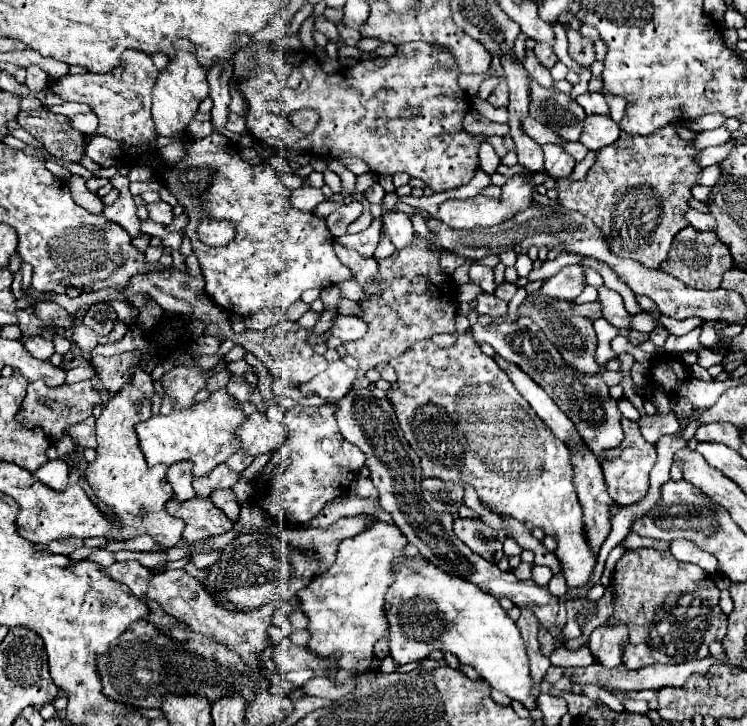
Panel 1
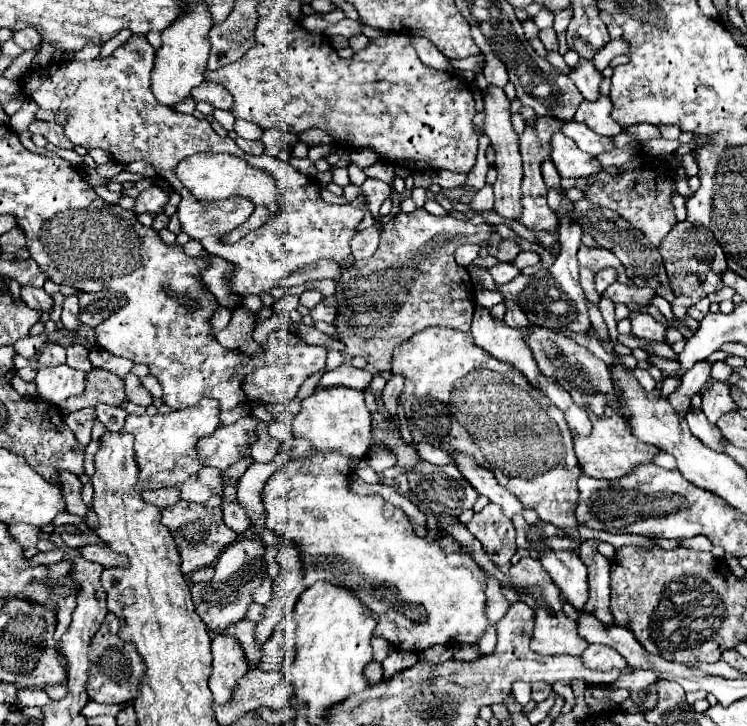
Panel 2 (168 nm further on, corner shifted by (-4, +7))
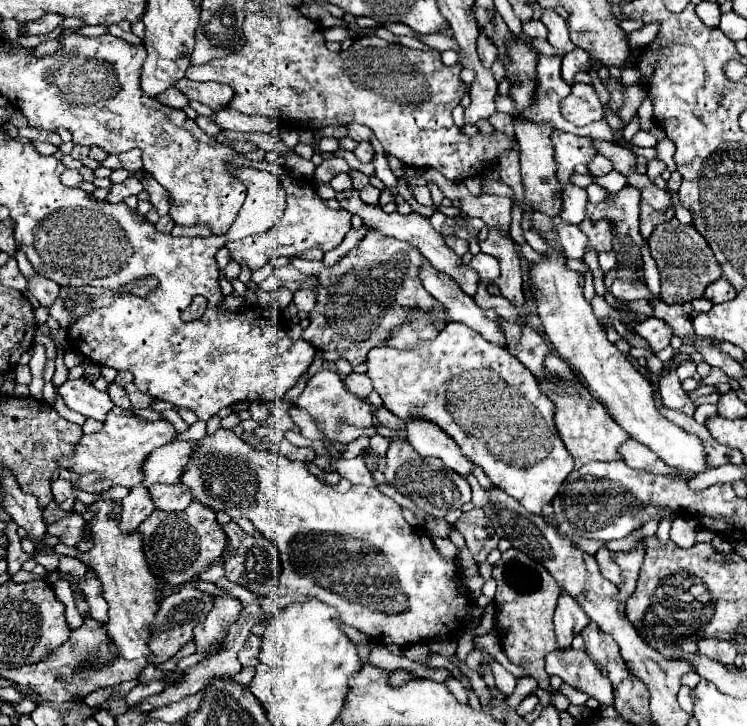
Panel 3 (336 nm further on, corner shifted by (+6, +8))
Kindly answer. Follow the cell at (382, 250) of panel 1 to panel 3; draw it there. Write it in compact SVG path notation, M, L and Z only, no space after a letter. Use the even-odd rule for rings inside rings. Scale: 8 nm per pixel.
M368 184L368 186L364 186L364 188L360 190L360 198L362 198L362 202L366 202L366 204L378 204L380 190L374 188L372 184Z

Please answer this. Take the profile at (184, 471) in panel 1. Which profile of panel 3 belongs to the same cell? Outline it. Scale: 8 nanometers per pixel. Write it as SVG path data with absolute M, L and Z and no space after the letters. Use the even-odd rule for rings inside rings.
M136 486L130 490L130 494L122 500L122 520L120 528L124 532L132 532L142 524L144 518L148 518L154 512L154 504L150 500L150 494L144 486Z

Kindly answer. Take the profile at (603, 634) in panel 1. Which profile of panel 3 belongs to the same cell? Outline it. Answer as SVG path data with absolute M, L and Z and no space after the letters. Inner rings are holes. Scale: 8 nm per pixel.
M568 648L566 652L550 652L546 656L546 672L548 676L560 676L566 684L590 694L600 704L614 702L610 680L604 678L598 664L590 660L586 650Z

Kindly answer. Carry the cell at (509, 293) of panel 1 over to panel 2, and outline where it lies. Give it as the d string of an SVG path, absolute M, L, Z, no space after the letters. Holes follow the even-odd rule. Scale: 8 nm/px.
M498 263L494 267L490 267L490 275L494 279L496 285L504 285L508 281L512 281L520 271L512 265L512 263Z

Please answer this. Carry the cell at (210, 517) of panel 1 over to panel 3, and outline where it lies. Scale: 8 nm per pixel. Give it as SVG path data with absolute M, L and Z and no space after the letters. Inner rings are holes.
M192 500L192 504L184 512L154 510L138 526L138 532L144 536L146 558L152 572L172 586L180 586L198 576L204 568L208 568L224 554L228 544L226 534L216 522L216 512L212 508L206 508L204 504L198 504L198 500Z

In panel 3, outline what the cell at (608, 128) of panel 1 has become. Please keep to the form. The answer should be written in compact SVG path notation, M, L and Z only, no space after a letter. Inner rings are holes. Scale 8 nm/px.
M575 83L572 92L562 100L560 106L562 106L562 116L576 126L586 126L594 120L604 118L602 104L592 85Z

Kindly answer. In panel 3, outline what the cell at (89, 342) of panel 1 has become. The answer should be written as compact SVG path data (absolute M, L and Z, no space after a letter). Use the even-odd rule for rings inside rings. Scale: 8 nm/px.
M36 274L34 278L28 280L30 282L30 292L38 298L38 302L44 306L44 308L50 308L50 304L54 304L54 298L58 298L58 292L60 292L60 286L40 274Z

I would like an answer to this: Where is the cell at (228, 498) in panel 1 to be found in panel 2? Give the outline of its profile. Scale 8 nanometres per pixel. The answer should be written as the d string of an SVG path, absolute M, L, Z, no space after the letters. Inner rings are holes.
M236 501L234 503L222 503L222 511L224 511L226 527L230 527L234 533L244 533L248 529L248 517Z

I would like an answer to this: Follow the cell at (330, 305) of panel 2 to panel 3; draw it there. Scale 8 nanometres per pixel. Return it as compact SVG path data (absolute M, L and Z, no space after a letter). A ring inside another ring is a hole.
M296 290L294 292L294 304L302 312L310 312L316 304L316 294L314 290Z

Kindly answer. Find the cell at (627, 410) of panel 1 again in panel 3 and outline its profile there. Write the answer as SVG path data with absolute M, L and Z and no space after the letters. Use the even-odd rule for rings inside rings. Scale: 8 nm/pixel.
M682 361L676 370L680 382L692 377L696 373L696 364L692 361Z

